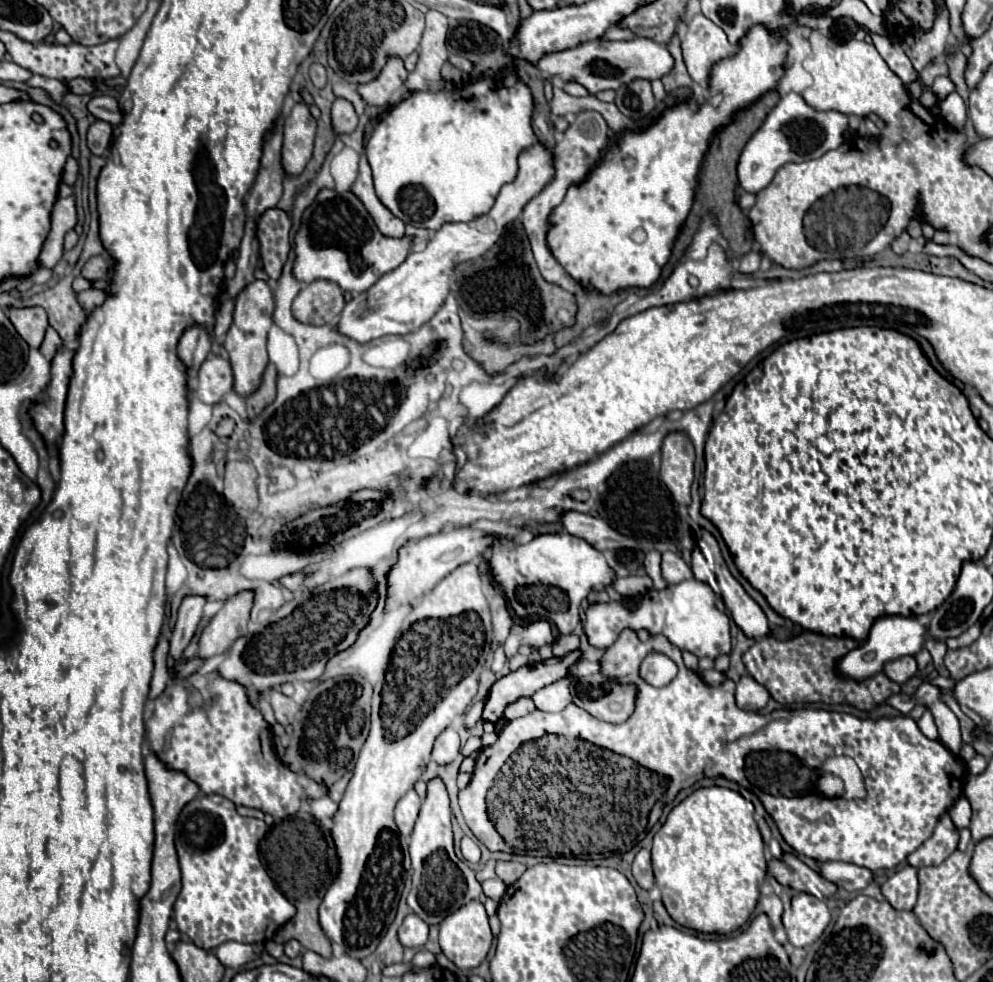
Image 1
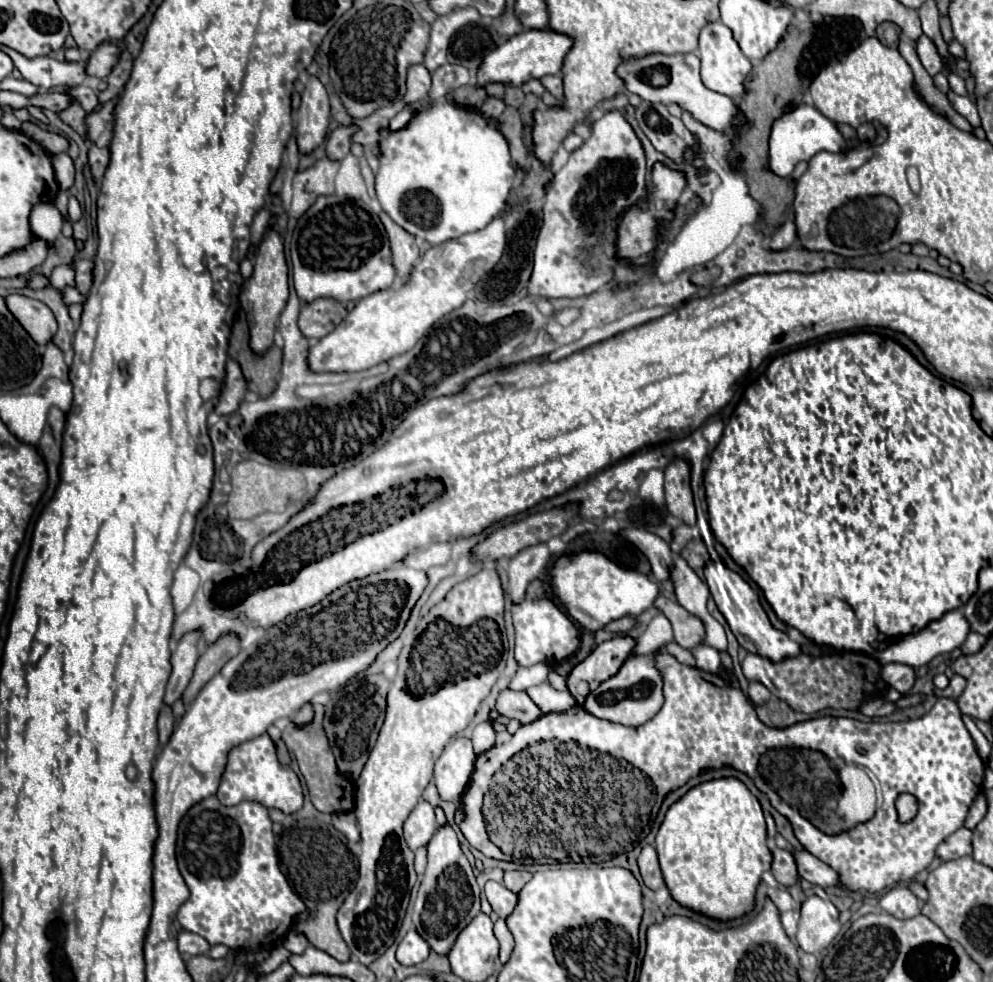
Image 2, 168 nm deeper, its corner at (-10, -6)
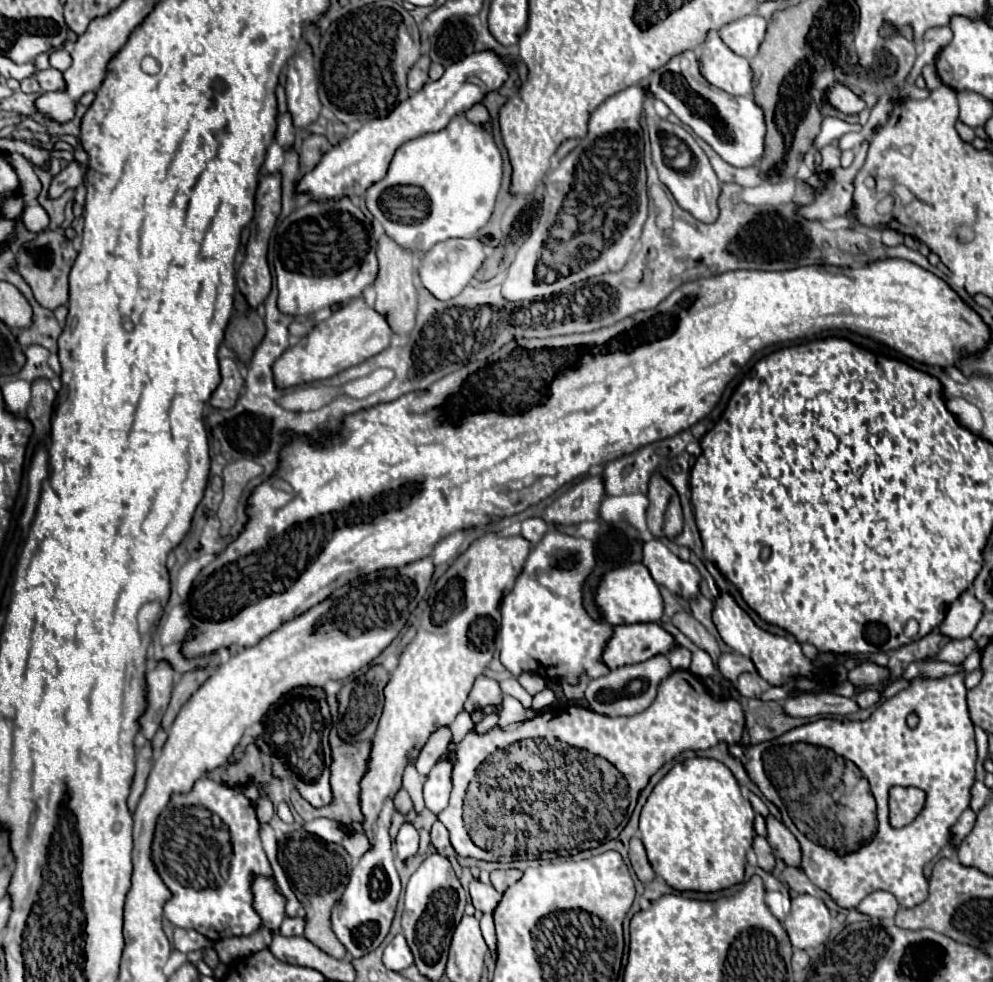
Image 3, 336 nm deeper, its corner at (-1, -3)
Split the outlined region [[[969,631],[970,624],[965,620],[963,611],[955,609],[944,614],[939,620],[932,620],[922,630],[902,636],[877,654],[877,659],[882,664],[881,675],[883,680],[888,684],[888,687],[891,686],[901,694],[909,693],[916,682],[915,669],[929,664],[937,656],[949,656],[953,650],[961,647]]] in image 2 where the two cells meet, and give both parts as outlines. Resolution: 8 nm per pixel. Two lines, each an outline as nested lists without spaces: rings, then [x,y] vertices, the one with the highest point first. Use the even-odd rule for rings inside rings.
[[[960,609],[951,610],[944,614],[939,620],[932,620],[922,630],[918,630],[910,635],[902,636],[893,642],[888,648],[877,654],[880,664],[901,663],[912,666],[916,669],[920,666],[929,664],[935,657],[944,655],[949,656],[953,650],[961,647],[970,631],[970,624],[965,620],[963,611]]]
[[[901,663],[882,665],[881,675],[888,687],[891,686],[903,695],[911,691],[917,678],[912,666]]]

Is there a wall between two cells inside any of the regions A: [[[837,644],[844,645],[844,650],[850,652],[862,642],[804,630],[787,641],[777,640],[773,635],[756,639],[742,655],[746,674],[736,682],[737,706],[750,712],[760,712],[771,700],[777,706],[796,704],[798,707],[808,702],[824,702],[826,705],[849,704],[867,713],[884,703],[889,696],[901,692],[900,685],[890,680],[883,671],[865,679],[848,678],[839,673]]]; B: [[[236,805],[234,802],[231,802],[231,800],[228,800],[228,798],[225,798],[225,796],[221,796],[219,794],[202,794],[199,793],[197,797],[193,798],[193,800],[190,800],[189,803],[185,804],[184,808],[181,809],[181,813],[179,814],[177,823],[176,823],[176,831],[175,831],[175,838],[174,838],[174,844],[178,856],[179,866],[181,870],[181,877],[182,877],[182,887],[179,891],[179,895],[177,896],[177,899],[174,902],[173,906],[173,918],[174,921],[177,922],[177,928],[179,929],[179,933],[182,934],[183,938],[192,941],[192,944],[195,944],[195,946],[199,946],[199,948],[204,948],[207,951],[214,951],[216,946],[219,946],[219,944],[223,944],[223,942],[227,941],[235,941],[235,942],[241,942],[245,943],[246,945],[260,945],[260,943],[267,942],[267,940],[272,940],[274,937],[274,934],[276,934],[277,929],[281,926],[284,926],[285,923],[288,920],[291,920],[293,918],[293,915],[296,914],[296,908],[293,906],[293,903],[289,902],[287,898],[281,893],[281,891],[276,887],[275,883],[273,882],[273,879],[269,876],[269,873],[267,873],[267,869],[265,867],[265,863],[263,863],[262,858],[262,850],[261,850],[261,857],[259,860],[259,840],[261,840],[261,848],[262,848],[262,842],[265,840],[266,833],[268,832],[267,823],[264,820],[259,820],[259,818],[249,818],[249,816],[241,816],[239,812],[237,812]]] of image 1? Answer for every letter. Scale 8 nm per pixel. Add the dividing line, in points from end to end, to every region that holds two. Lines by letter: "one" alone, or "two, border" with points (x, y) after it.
A: two, border (746, 673), (766, 689), (771, 699)
B: one

